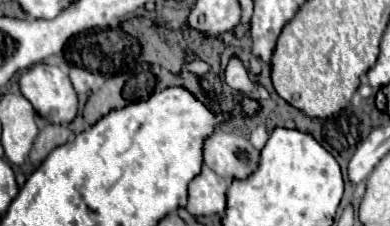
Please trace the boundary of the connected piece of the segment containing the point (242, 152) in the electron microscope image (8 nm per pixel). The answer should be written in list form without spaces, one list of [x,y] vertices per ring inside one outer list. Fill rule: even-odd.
[[[217,128],[203,142],[203,162],[219,176],[245,178],[257,168],[259,150],[245,136]]]

